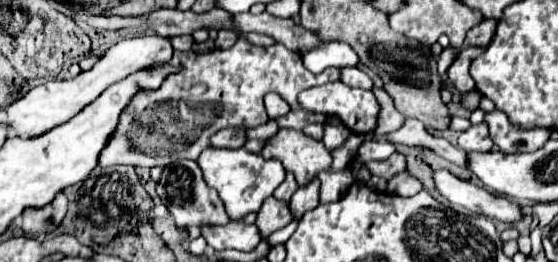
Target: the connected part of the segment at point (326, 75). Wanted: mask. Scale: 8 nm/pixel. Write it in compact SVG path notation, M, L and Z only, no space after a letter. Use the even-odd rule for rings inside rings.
M239 38L235 46L229 50L211 50L203 54L203 60L193 56L187 56L185 52L175 52L175 56L169 60L169 64L177 66L179 72L173 76L167 76L161 84L161 88L153 92L137 92L137 96L125 106L125 112L121 112L121 120L117 124L117 132L109 136L109 144L101 150L99 166L115 166L115 164L129 164L129 166L165 166L179 158L191 158L197 160L197 156L209 146L209 138L221 130L221 128L253 128L259 124L265 124L265 106L263 96L267 92L277 92L283 96L291 106L297 106L297 96L311 88L321 86L327 82L337 82L341 76L339 68L327 68L321 74L309 72L303 62L301 54L287 50L283 44L273 46L253 46L247 40Z

